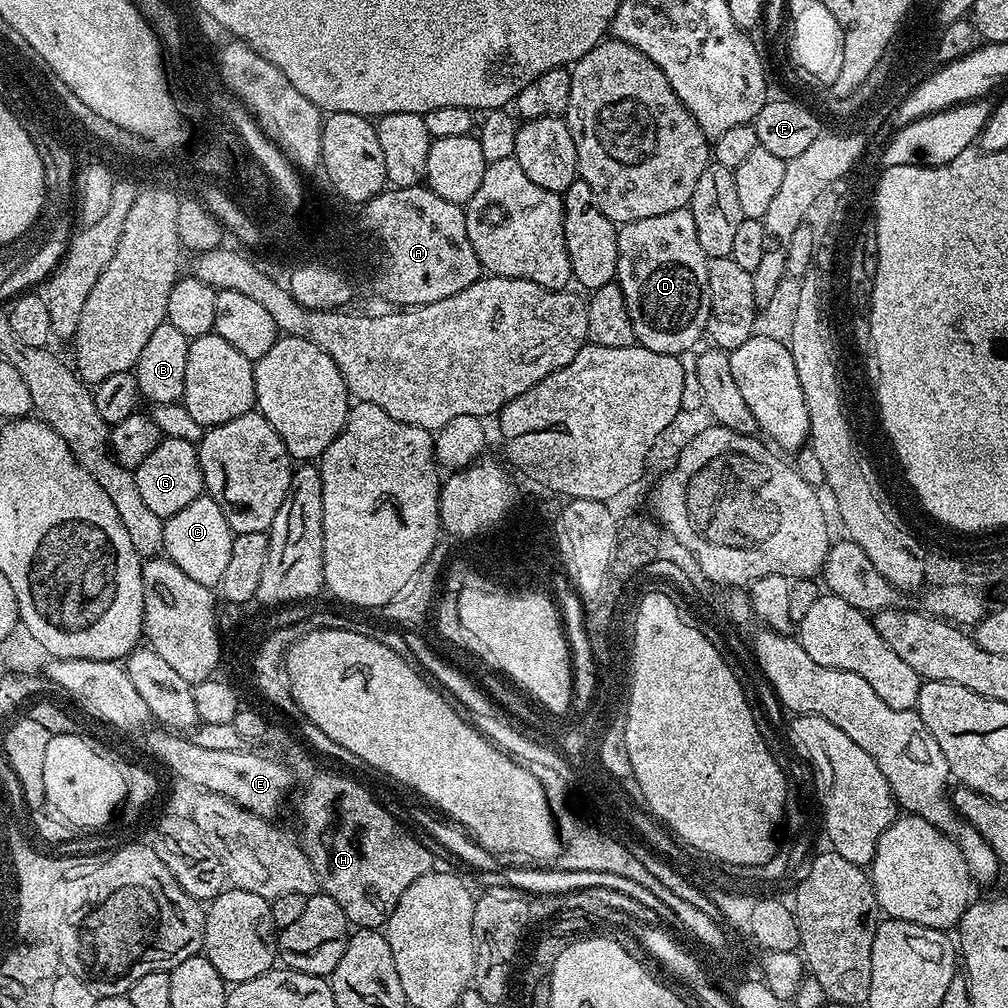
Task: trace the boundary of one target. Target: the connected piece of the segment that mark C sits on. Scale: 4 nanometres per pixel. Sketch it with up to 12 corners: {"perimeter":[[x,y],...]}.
{"perimeter":[[212,496],[165,519],[163,555],[215,589],[232,527]]}

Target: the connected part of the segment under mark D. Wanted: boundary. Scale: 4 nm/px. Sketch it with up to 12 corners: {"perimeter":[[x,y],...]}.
{"perimeter":[[688,208],[618,231],[636,344],[688,352],[709,257]]}

